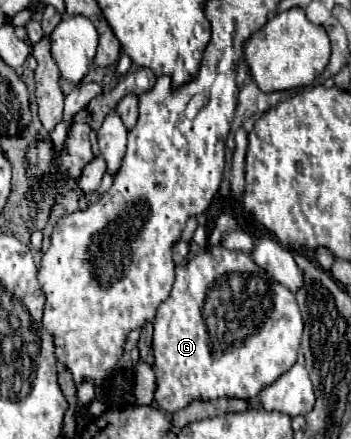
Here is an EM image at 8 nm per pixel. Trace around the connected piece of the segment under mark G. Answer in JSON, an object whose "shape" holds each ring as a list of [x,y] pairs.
{"shape":[[[214,247],[206,253],[192,257],[186,265],[176,267],[176,279],[170,297],[162,301],[154,317],[154,375],[156,391],[154,401],[164,413],[176,413],[196,399],[256,399],[260,391],[272,385],[286,373],[300,351],[304,321],[290,289],[274,281],[254,259],[240,251]]]}

